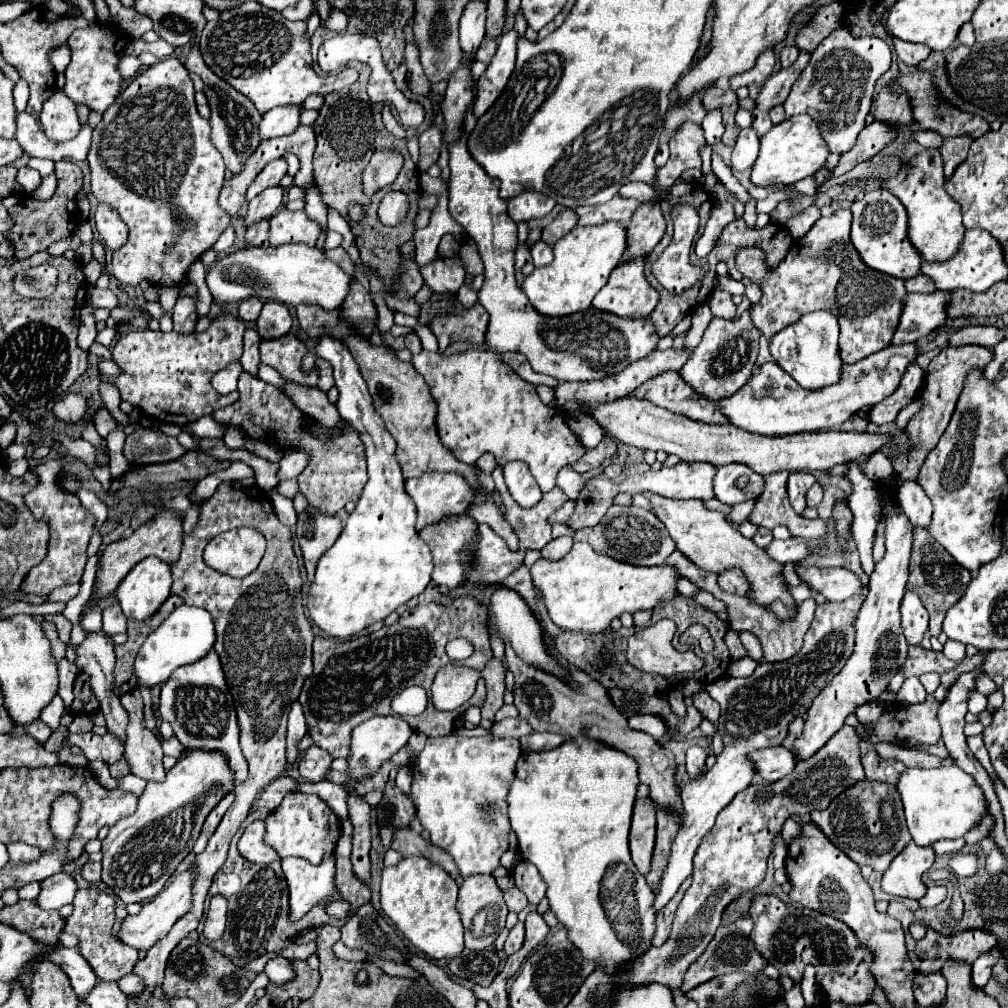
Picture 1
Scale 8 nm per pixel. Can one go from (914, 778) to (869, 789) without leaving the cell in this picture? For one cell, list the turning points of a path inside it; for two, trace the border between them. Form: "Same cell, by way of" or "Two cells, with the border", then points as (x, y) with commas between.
Two cells, with the border (897, 786), (897, 791), (900, 791), (901, 803), (903, 804), (906, 824), (909, 830), (909, 835), (912, 837), (912, 841)

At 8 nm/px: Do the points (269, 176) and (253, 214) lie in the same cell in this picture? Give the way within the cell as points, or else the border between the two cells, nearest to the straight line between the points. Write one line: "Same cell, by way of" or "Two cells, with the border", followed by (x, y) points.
Two cells, with the border (247, 201), (260, 195), (260, 192), (263, 192), (265, 189), (277, 187), (280, 184)

